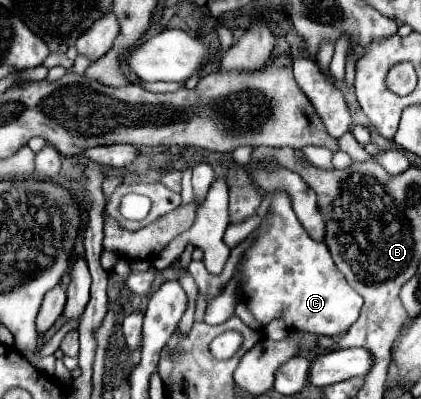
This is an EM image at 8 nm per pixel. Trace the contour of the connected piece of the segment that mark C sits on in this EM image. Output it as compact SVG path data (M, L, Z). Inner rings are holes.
M273 192L271 218L259 230L253 246L243 254L241 270L249 278L243 290L243 302L259 324L269 324L273 318L289 320L289 328L311 334L337 336L347 332L359 318L363 298L349 286L343 274L333 264L333 258L323 242L315 242L297 220L287 194Z

